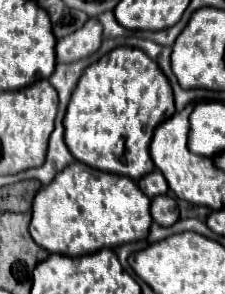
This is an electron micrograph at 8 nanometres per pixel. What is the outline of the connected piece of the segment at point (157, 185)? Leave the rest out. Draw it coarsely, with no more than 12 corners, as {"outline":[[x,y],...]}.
{"outline":[[158,169],[138,181],[150,199],[168,193],[168,183]]}

